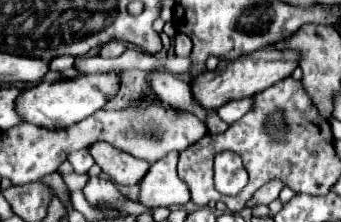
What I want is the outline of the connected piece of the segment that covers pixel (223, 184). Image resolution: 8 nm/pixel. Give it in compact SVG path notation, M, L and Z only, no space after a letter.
M224 150L214 158L214 182L216 190L222 194L238 194L246 186L246 170L238 154Z

